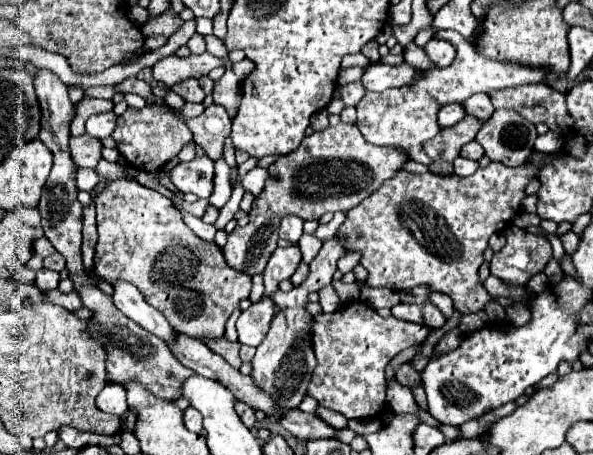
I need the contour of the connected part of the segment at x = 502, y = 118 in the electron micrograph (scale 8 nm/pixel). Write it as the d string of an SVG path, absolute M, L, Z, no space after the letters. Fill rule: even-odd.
M497 109L483 129L479 129L475 141L485 149L491 161L499 161L507 167L519 167L533 151L537 131L533 123L527 123L515 111Z

